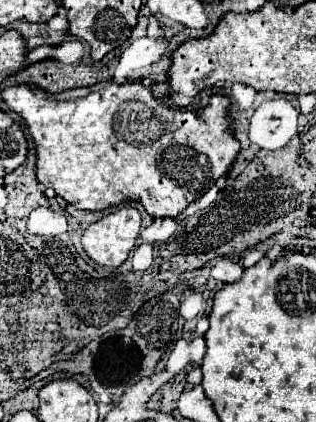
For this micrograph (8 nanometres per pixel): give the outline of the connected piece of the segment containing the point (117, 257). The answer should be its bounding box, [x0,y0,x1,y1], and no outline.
[82,208,142,268]

